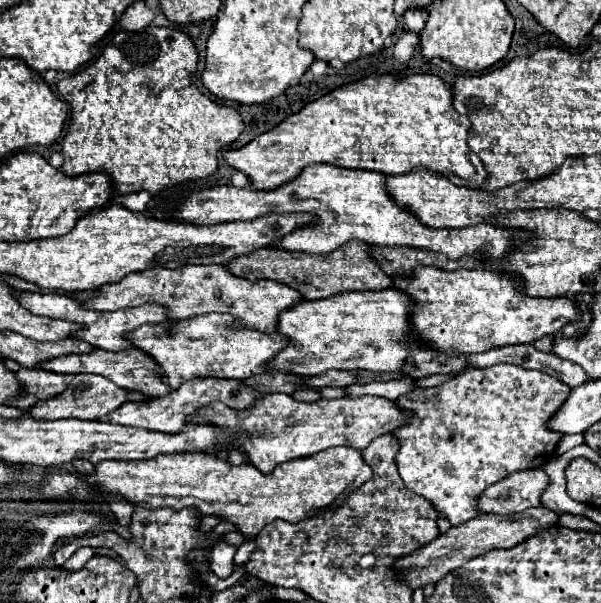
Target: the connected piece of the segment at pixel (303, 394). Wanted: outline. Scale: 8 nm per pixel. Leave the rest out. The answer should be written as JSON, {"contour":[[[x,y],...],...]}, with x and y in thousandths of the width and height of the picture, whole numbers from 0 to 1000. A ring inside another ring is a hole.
{"contour":[[[502,643],[499,647],[493,647],[489,653],[489,663],[496,663],[496,667],[524,667],[534,660],[531,650],[519,643]]]}

